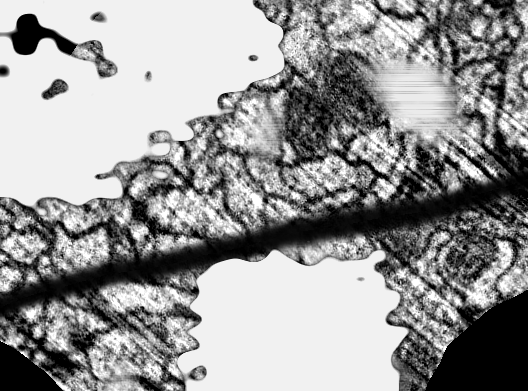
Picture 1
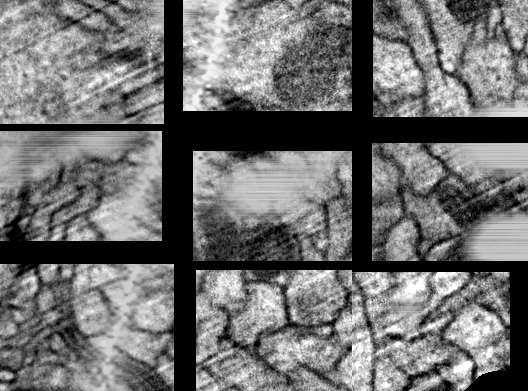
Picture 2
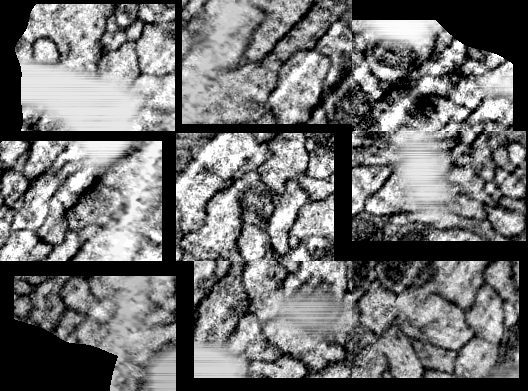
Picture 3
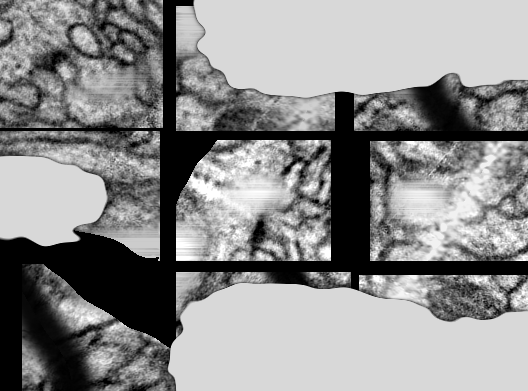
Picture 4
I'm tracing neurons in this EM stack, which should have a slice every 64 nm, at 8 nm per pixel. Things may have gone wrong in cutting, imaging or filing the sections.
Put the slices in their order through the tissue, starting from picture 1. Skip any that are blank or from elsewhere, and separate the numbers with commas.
1, 2, 3, 4

